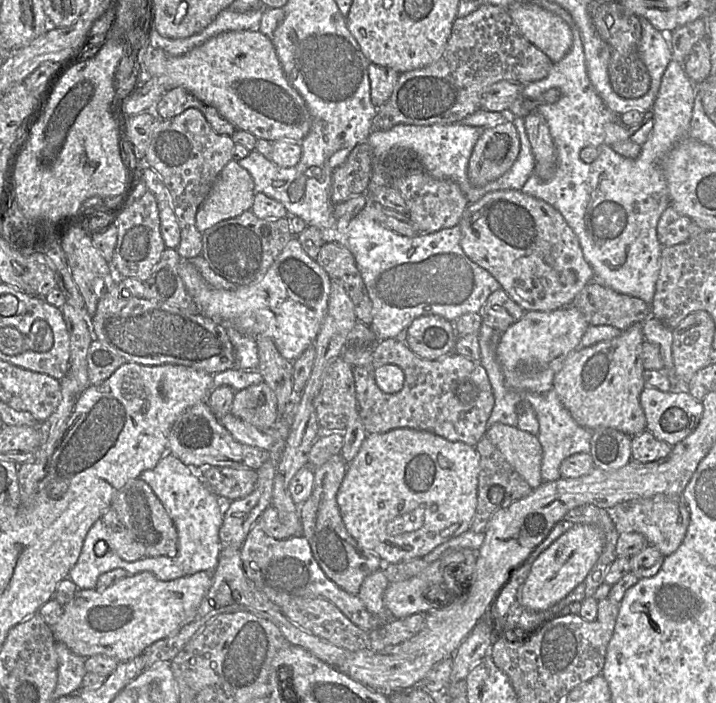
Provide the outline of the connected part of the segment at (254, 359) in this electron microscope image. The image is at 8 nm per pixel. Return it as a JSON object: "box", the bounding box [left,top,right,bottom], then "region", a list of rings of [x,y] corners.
{"box":[213,328,264,392],"region":[[[227,328],[227,334],[233,345],[236,368],[221,371],[213,376],[214,387],[229,386],[238,392],[248,386],[264,381],[258,370],[258,347],[253,336]]]}

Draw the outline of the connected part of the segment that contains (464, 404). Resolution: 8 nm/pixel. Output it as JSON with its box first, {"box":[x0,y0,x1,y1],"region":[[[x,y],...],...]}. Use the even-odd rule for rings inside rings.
{"box":[353,339,494,447],"region":[[[397,339],[378,341],[372,349],[372,366],[353,367],[353,378],[358,415],[367,434],[380,434],[394,429],[409,428],[426,431],[451,442],[462,442],[475,447],[487,430],[487,420],[494,405],[494,397],[485,369],[455,351],[436,360],[426,360],[415,355],[408,346]],[[396,365],[404,374],[401,390],[387,394],[382,392],[374,379],[374,368]]]}

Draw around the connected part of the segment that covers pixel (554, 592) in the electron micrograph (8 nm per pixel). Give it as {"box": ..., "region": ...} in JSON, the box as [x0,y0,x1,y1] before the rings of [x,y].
{"box":[519,524,604,611],"region":[[[575,524],[558,537],[537,557],[521,579],[523,583],[519,589],[519,601],[522,607],[531,611],[546,611],[564,599],[584,582],[602,553],[604,544],[603,530],[590,524]]]}

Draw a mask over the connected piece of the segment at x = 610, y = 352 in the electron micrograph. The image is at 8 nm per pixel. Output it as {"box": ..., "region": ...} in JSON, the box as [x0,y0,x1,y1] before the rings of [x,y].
{"box":[553,323,646,437],"region":[[[637,323],[611,340],[589,347],[579,347],[566,358],[562,369],[556,374],[553,389],[563,406],[582,427],[594,431],[598,428],[613,428],[632,437],[646,430],[646,417],[640,404],[640,395],[645,388],[642,363],[642,345],[645,341],[642,323]]]}

